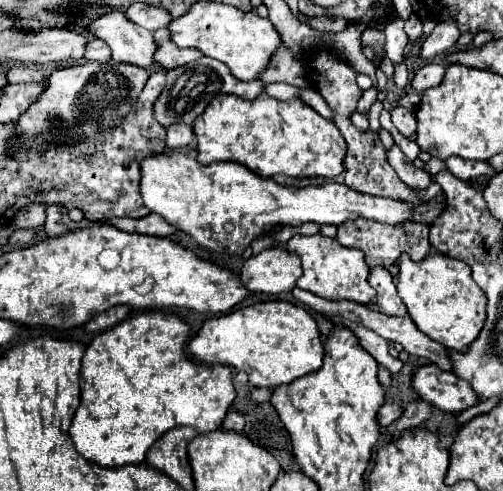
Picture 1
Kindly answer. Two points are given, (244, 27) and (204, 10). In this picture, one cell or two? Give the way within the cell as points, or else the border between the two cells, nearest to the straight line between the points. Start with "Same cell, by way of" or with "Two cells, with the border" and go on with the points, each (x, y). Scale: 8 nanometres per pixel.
Same cell, by way of (224, 22)

